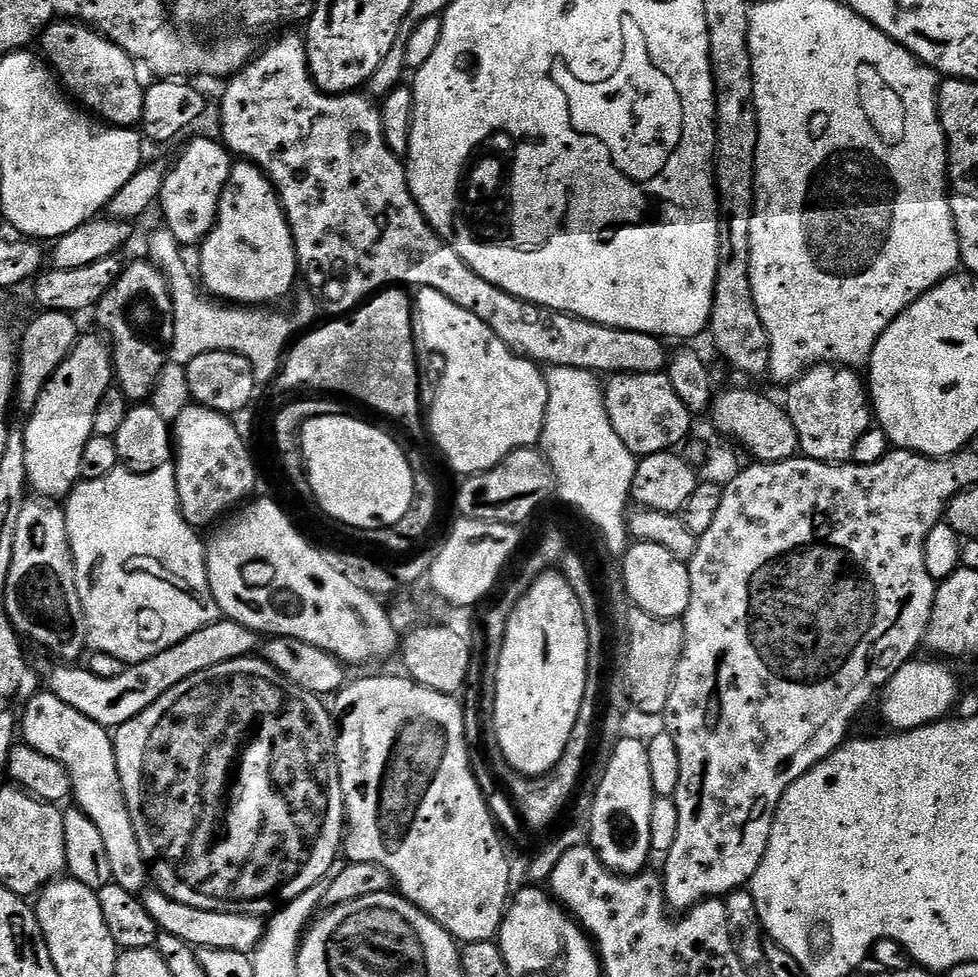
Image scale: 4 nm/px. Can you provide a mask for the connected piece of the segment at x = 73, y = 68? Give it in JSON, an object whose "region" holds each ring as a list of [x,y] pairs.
{"region":[[[63,18],[49,24],[40,33],[39,44],[43,59],[56,73],[61,85],[93,117],[99,118],[105,125],[118,128],[140,124],[145,85],[140,84],[140,76],[136,73],[137,61],[128,56],[126,50],[119,48],[113,40],[106,39],[96,29]]]}

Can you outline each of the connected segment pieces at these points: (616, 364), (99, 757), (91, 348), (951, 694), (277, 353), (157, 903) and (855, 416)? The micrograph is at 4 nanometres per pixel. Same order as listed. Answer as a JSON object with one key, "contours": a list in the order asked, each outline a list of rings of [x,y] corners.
{"contours":[[[[303,35],[278,37],[261,56],[260,53],[253,55],[250,63],[225,84],[228,85],[225,86],[224,97],[220,100],[219,139],[224,147],[232,153],[233,157],[243,158],[247,163],[256,165],[272,181],[272,186],[280,198],[280,205],[284,208],[288,225],[292,227],[299,275],[302,277],[303,283],[305,280],[312,287],[313,294],[311,293],[311,295],[317,301],[320,299],[332,311],[332,314],[351,313],[353,309],[365,303],[373,294],[389,286],[409,286],[408,284],[413,284],[413,289],[416,290],[433,288],[442,294],[446,294],[446,298],[450,298],[450,302],[462,306],[462,310],[470,310],[470,314],[474,314],[474,318],[482,318],[482,322],[486,322],[486,326],[490,326],[490,330],[494,330],[494,334],[498,334],[498,338],[502,338],[502,342],[506,342],[506,346],[510,351],[518,356],[528,357],[529,360],[537,365],[554,368],[577,368],[578,370],[586,370],[597,374],[615,374],[617,372],[654,374],[655,372],[664,372],[667,369],[670,352],[669,349],[664,349],[665,341],[661,337],[642,334],[641,332],[627,332],[621,328],[595,324],[589,320],[584,320],[581,316],[570,316],[567,312],[556,312],[553,308],[543,308],[541,304],[531,304],[529,300],[523,300],[514,294],[506,294],[506,290],[486,282],[486,278],[478,278],[478,274],[474,274],[474,270],[470,270],[470,266],[466,266],[466,262],[462,262],[462,258],[458,258],[458,254],[430,227],[428,219],[422,214],[422,210],[412,196],[412,191],[408,185],[408,170],[405,161],[401,157],[394,155],[390,150],[390,146],[386,146],[377,101],[368,94],[328,95],[324,93],[313,82],[312,75],[308,69],[308,46]]],[[[47,690],[41,692],[41,696],[34,697],[24,708],[24,720],[22,716],[23,743],[38,750],[38,754],[46,754],[46,758],[54,758],[58,762],[62,762],[62,766],[68,768],[75,807],[81,808],[90,818],[90,822],[94,822],[94,826],[98,826],[106,846],[112,883],[122,886],[122,890],[130,890],[137,894],[143,893],[150,884],[150,869],[148,861],[142,854],[142,846],[138,846],[138,834],[134,834],[134,822],[130,818],[130,810],[126,806],[122,782],[118,778],[116,745],[109,729],[98,726],[98,722],[86,718],[86,714],[78,714],[78,710],[74,710],[74,706],[66,706],[66,702],[62,702],[62,698],[58,698],[52,692]]],[[[81,335],[71,354],[58,366],[56,373],[50,378],[46,390],[42,390],[42,398],[38,398],[38,406],[34,406],[27,417],[28,424],[23,425],[24,441],[26,442],[26,474],[29,489],[40,498],[64,498],[80,483],[80,465],[82,450],[86,442],[94,434],[94,413],[98,411],[98,402],[102,402],[102,394],[113,387],[112,350],[103,335]]],[[[913,658],[896,669],[894,678],[882,690],[879,697],[880,716],[896,732],[909,732],[927,724],[935,724],[949,715],[960,696],[960,680],[952,673],[951,663],[940,658],[920,660]]],[[[160,226],[153,234],[152,241],[148,244],[148,252],[152,263],[167,278],[168,289],[172,295],[174,338],[170,349],[171,363],[186,366],[194,362],[198,354],[237,352],[250,362],[257,381],[275,381],[285,351],[297,335],[295,322],[284,312],[272,312],[276,310],[265,310],[260,306],[225,306],[223,303],[213,302],[207,295],[200,296],[202,288],[193,269],[191,272],[187,262],[180,257],[182,245],[176,241],[174,234],[168,232],[167,227]]],[[[159,890],[145,891],[142,899],[146,910],[150,910],[150,918],[154,918],[161,932],[192,945],[193,949],[238,950],[252,954],[263,940],[265,921],[259,916],[251,916],[249,912],[238,914],[202,910],[194,906],[186,906]]],[[[813,364],[787,385],[786,392],[786,411],[794,422],[794,430],[798,430],[800,452],[807,459],[823,464],[849,463],[858,438],[874,424],[874,409],[865,377],[857,369],[842,364]]]]}

